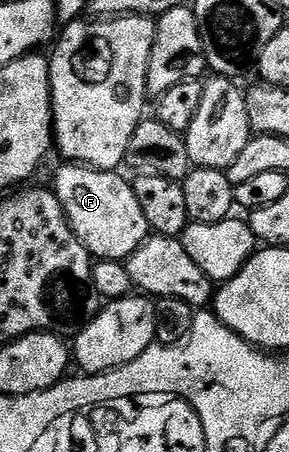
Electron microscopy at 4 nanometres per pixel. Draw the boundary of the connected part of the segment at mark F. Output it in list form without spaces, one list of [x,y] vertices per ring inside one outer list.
[[[62,163],[62,168],[53,176],[51,190],[59,198],[71,230],[83,242],[89,255],[97,260],[128,261],[139,246],[148,240],[151,233],[147,217],[135,198],[132,183],[124,180],[120,171],[104,172],[87,164]]]

